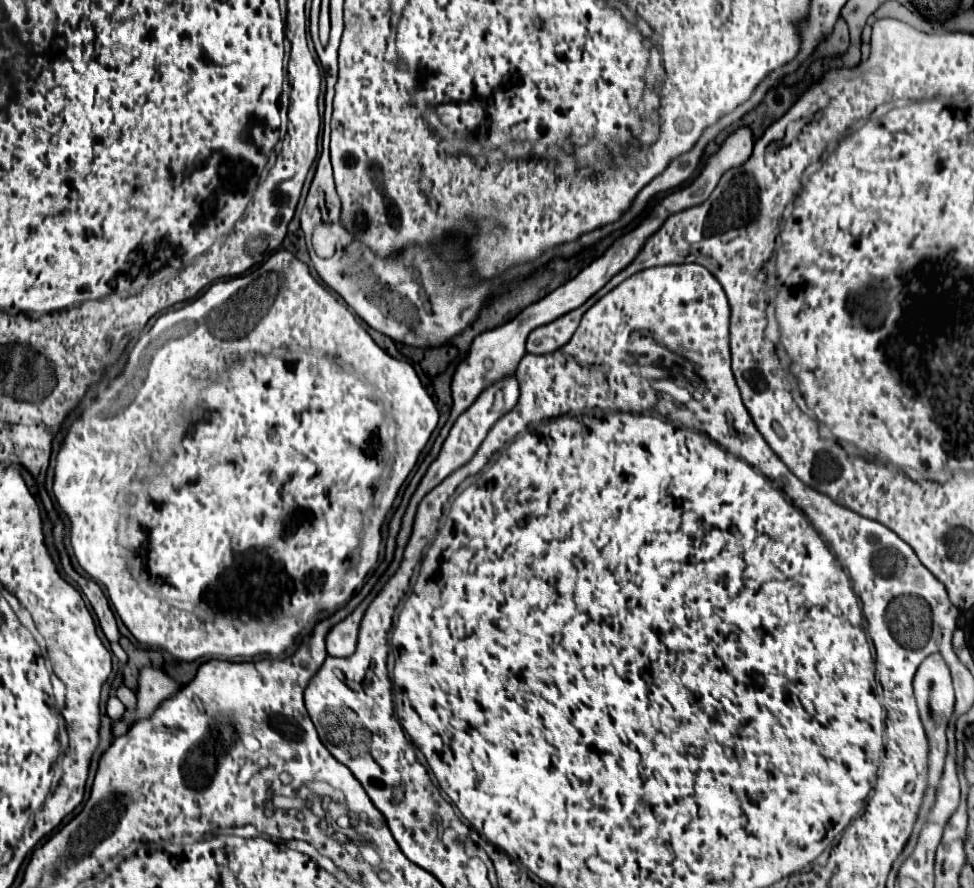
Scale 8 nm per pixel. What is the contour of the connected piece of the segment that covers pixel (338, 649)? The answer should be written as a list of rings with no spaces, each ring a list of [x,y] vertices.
[[[357,606],[353,614],[349,614],[345,620],[341,620],[327,636],[327,652],[329,656],[335,658],[347,658],[355,654],[357,650],[357,636],[359,636],[359,626],[361,618],[365,614],[367,606]]]

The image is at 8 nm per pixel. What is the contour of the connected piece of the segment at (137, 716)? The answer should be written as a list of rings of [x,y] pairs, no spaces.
[[[143,668],[139,680],[141,680],[141,684],[137,688],[137,710],[135,710],[135,714],[129,714],[129,712],[123,714],[123,718],[131,716],[133,722],[147,718],[161,700],[169,698],[171,694],[175,694],[179,690],[179,684],[161,670]]]

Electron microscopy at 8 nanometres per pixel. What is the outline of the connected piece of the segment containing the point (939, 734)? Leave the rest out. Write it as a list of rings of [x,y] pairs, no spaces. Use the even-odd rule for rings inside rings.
[[[939,654],[927,656],[927,660],[919,666],[919,670],[917,670],[917,674],[915,674],[915,680],[913,680],[913,688],[915,688],[915,698],[917,698],[921,722],[923,722],[927,740],[929,740],[929,788],[925,790],[923,806],[933,806],[935,788],[937,788],[937,782],[939,782],[939,778],[941,778],[943,762],[945,762],[945,754],[947,754],[945,730],[947,730],[949,718],[951,718],[951,714],[953,714],[953,706],[955,706],[951,674],[949,674],[949,668],[947,668],[947,664],[943,662],[943,658],[941,658]]]

